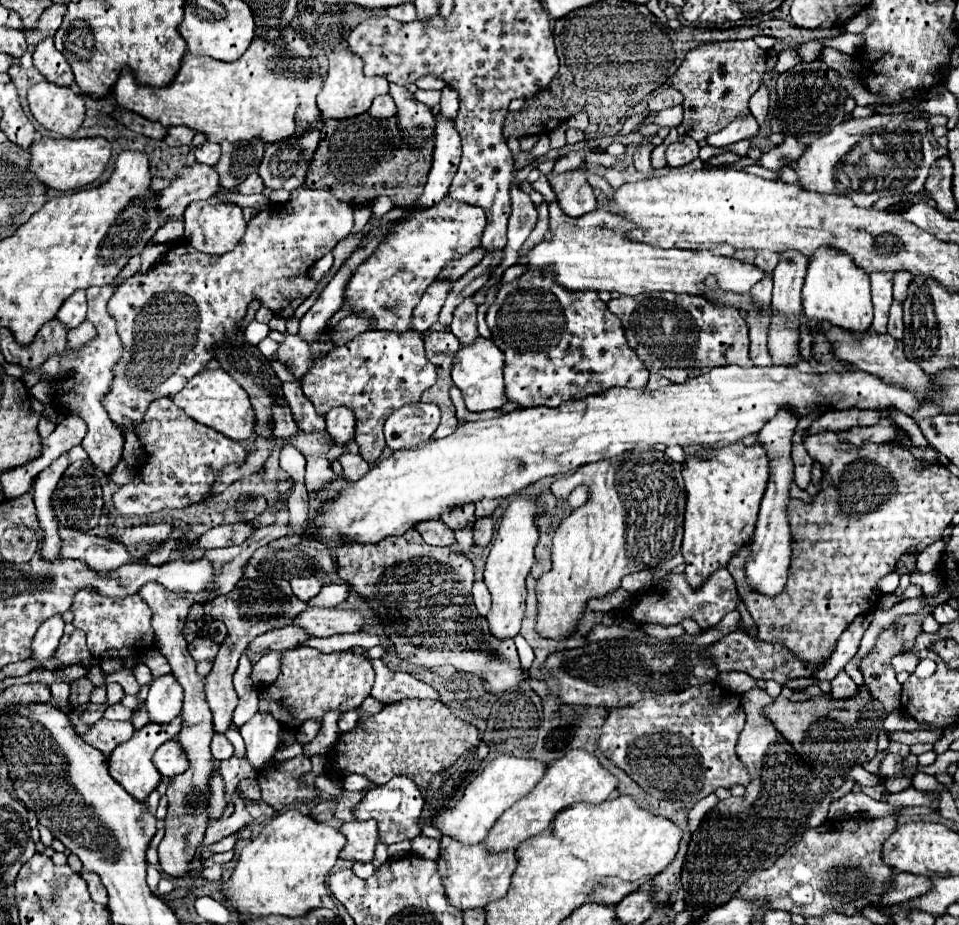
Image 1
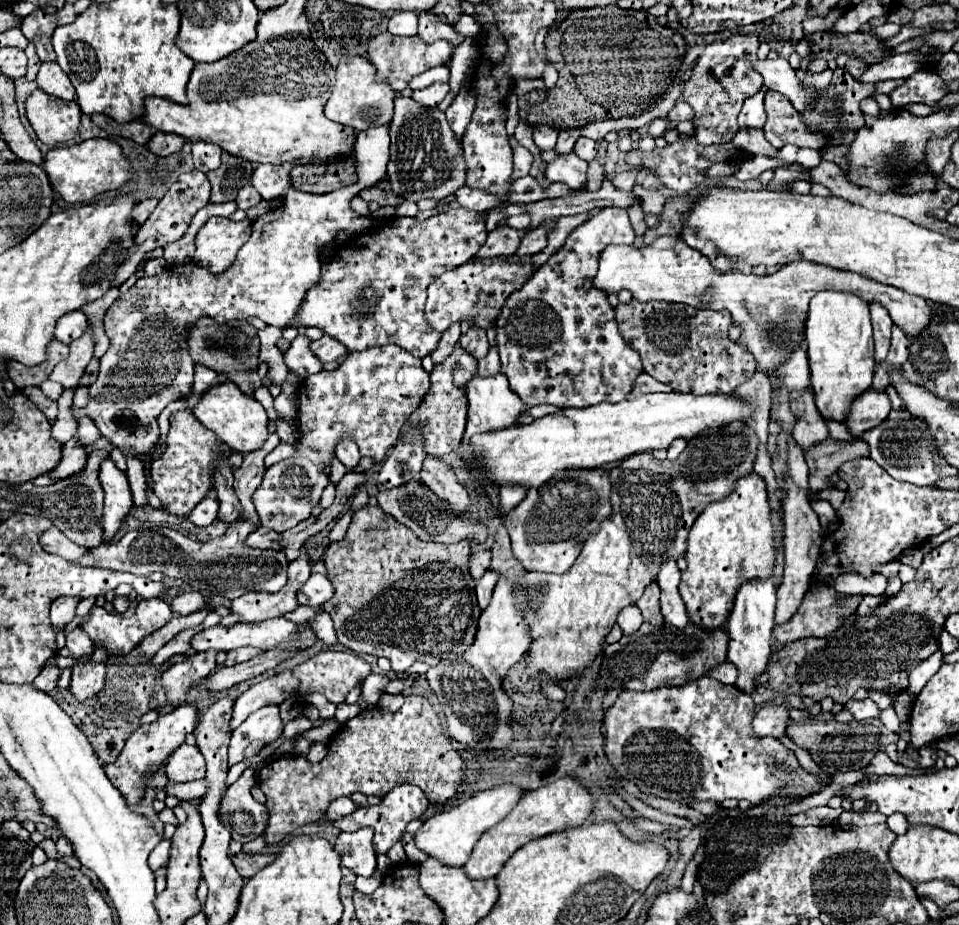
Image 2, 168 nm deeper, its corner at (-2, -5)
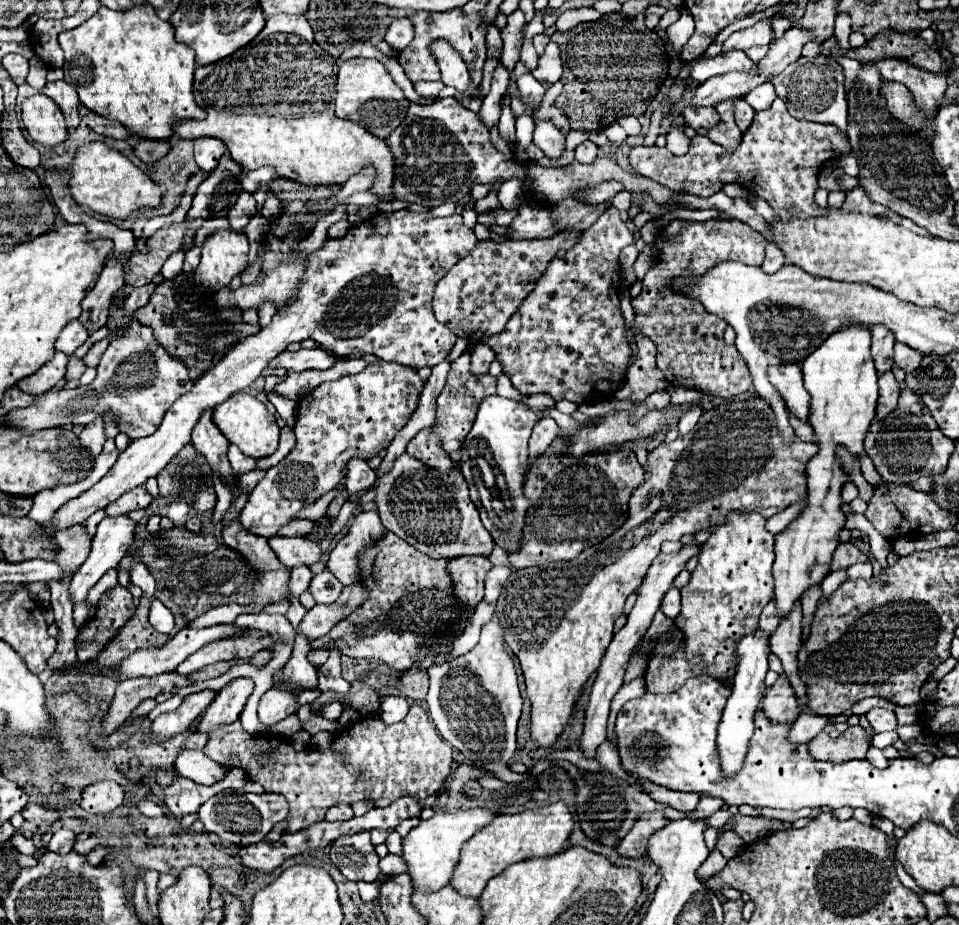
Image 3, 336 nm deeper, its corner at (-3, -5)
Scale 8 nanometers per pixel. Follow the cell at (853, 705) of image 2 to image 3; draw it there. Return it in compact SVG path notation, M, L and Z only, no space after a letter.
M872 709L866 713L866 719L870 721L872 729L876 729L876 733L882 731L892 731L898 727L896 723L896 713L888 711L888 709Z

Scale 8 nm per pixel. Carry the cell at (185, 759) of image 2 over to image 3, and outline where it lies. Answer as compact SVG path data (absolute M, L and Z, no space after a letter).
M184 749L176 757L174 771L176 775L192 779L202 785L214 785L226 775L226 771L216 761L208 759L202 751L194 751L194 749Z

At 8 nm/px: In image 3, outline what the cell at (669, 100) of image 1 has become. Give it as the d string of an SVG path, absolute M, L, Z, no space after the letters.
M688 105L680 111L680 115L686 121L686 125L690 125L694 129L700 129L700 127L710 129L720 121L714 107L692 107L692 105Z

